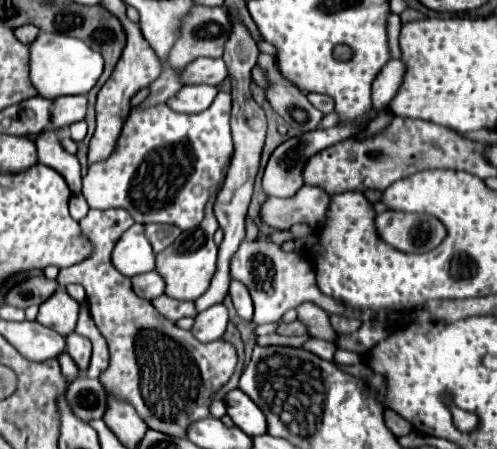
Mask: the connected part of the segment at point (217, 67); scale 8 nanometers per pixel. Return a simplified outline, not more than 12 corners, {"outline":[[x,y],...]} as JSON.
{"outline":[[222,58],[182,68],[182,84],[218,86],[228,76]]}

